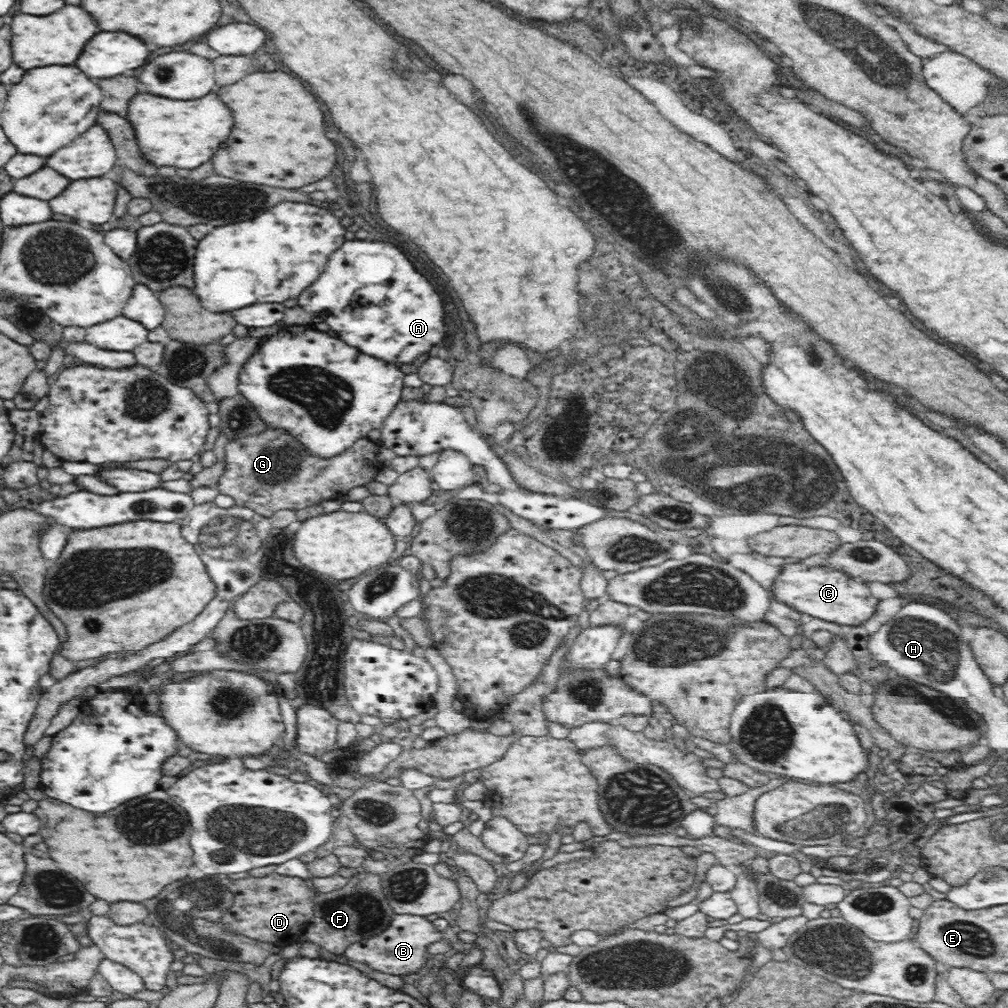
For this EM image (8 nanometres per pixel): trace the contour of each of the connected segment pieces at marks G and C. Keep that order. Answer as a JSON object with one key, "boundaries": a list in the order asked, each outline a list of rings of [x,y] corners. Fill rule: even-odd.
{"boundaries":[[[[268,428],[260,434],[229,441],[226,468],[219,478],[220,492],[235,498],[238,506],[270,518],[277,510],[300,510],[320,500],[346,494],[354,486],[375,480],[383,468],[378,462],[380,444],[367,437],[358,439],[343,454],[328,459],[312,456],[303,444],[292,438],[278,428]]],[[[793,560],[792,564],[782,564],[778,576],[772,582],[769,598],[774,598],[800,613],[811,618],[820,618],[826,622],[859,626],[876,612],[878,600],[870,594],[866,584],[852,580],[848,573],[838,572],[824,566],[806,566],[800,561]]]]}

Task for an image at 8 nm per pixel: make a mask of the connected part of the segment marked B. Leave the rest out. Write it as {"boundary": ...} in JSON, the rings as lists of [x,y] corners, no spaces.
{"boundary":[[[398,914],[391,919],[391,924],[380,936],[363,939],[362,942],[354,942],[348,949],[348,960],[368,964],[370,968],[386,974],[410,974],[418,972],[428,960],[428,944],[442,940],[442,934],[432,922],[424,920],[422,916]]]}

